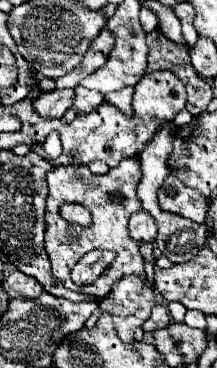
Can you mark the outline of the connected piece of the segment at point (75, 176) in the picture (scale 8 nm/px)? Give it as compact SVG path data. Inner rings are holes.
M122 159L122 163L114 169L110 169L106 175L94 175L90 173L90 169L86 165L66 165L66 167L54 167L54 171L46 177L48 181L48 201L46 201L46 253L50 257L50 263L52 263L52 273L54 277L68 289L76 289L76 291L82 291L86 295L94 295L94 297L104 297L110 287L120 281L122 277L126 275L140 275L142 279L146 277L144 273L144 259L138 251L138 243L134 243L128 235L128 221L130 217L140 211L140 203L138 203L138 197L136 197L136 185L138 185L138 179L140 179L140 163L134 161L134 159ZM62 203L82 203L82 205L96 205L96 215L94 215L94 227L74 227L72 223L64 223L64 219L58 215L58 207ZM94 249L114 249L116 251L116 259L114 263L92 283L92 285L86 285L86 287L74 287L72 279L70 279L70 271L72 267L80 261L82 255L86 255L88 251L94 251Z

